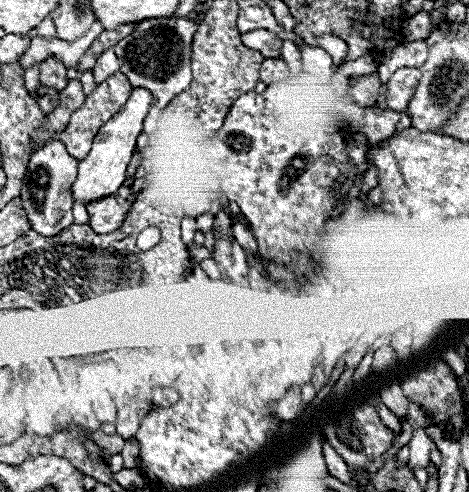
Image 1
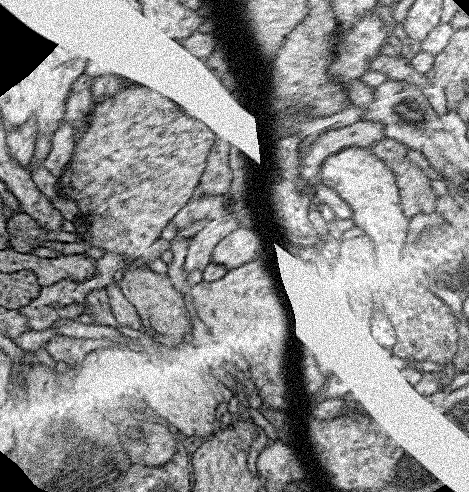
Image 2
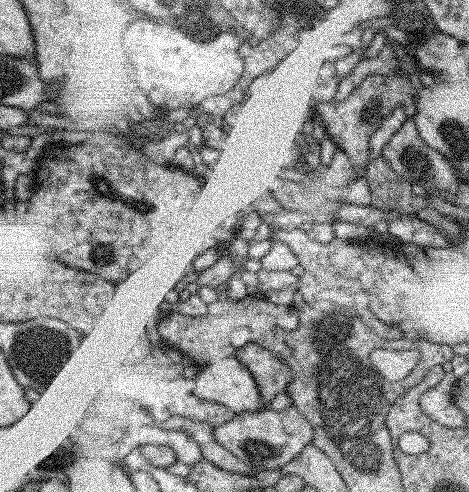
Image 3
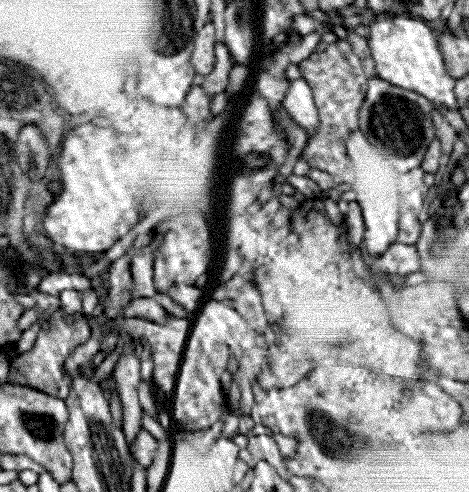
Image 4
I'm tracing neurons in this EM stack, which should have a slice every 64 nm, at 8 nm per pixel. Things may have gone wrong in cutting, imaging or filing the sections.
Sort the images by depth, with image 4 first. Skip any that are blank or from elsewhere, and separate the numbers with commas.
4, 2, 3, 1

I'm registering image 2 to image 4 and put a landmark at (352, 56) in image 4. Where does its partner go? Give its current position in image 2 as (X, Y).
(452, 336)

